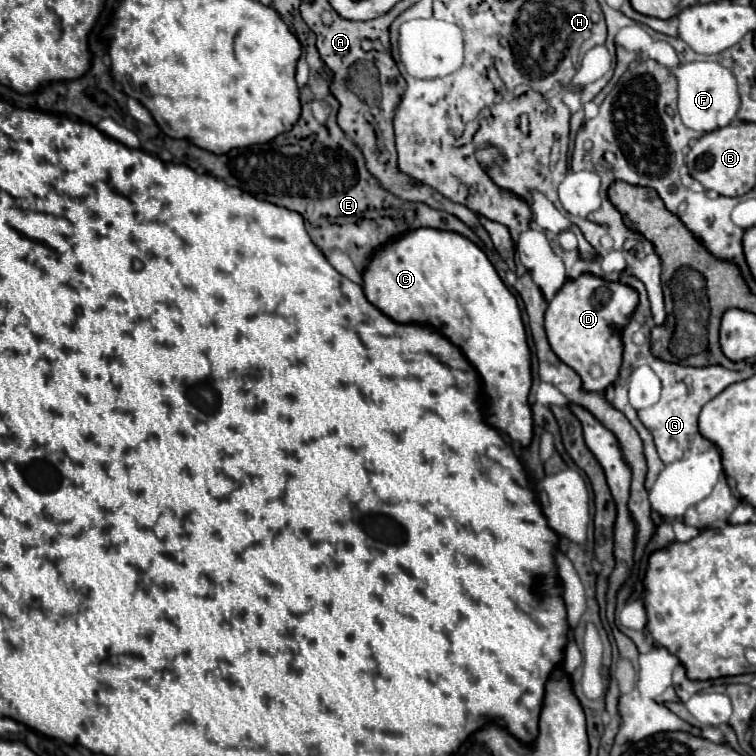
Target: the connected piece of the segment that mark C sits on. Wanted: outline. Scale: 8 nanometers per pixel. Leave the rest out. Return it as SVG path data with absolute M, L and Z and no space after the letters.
M414 229L414 233L406 233L406 237L398 237L394 245L386 245L382 253L374 253L370 265L366 265L366 273L362 273L362 287L366 291L368 285L368 301L386 313L390 319L398 323L426 323L438 329L444 337L448 337L460 351L470 359L470 363L478 369L484 391L488 395L488 423L502 433L506 433L512 441L518 441L522 447L532 441L532 411L528 405L528 391L532 385L530 377L530 349L526 343L526 331L520 317L518 303L508 287L502 283L494 265L486 257L486 253L454 231L442 229Z

